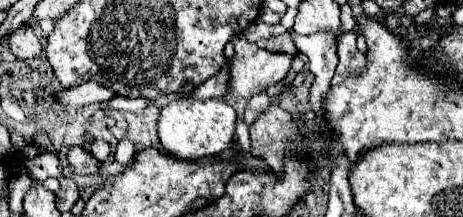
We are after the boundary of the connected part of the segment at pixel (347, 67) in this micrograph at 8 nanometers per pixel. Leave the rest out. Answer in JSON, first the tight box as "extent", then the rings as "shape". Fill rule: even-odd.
{"extent":[332,32,364,86],"shape":[[[346,32],[340,36],[338,54],[340,54],[340,64],[338,64],[336,74],[332,78],[332,86],[338,86],[350,72],[364,68],[364,52],[360,52],[356,48],[356,34],[354,32]]]}

